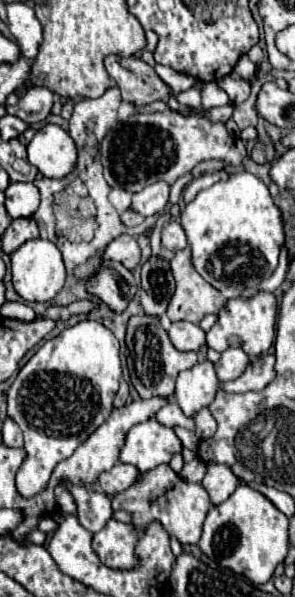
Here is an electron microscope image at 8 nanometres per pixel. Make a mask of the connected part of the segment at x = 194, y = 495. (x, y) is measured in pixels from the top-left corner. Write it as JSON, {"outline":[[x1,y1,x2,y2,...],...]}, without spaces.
{"outline":[[159,465,147,473,141,473,137,477,137,481,133,483,133,487,129,487,127,491,123,493,117,493,113,497,113,511,129,511,131,513,131,525,137,527,139,533,145,533,149,529,151,523,161,523,163,529,169,533,169,537,175,537,181,545,195,545,201,537,201,525,207,517,207,511,211,507,211,501,209,501,209,495,207,491,203,489,203,485,199,483,187,483,185,479,181,479,169,465]]}

